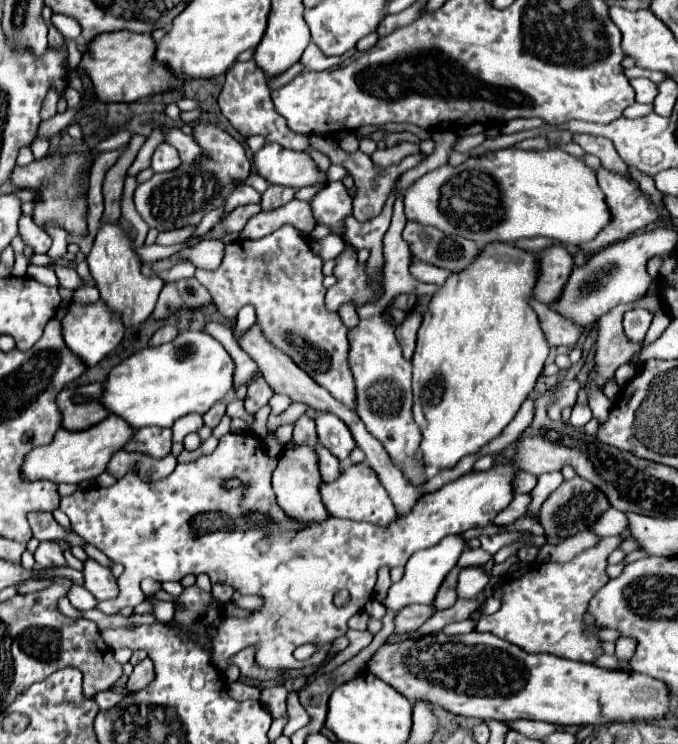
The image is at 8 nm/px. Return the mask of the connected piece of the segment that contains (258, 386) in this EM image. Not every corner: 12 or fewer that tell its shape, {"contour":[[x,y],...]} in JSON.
{"contour":[[258,376],[248,384],[244,408],[256,414],[270,398],[272,390]]}

